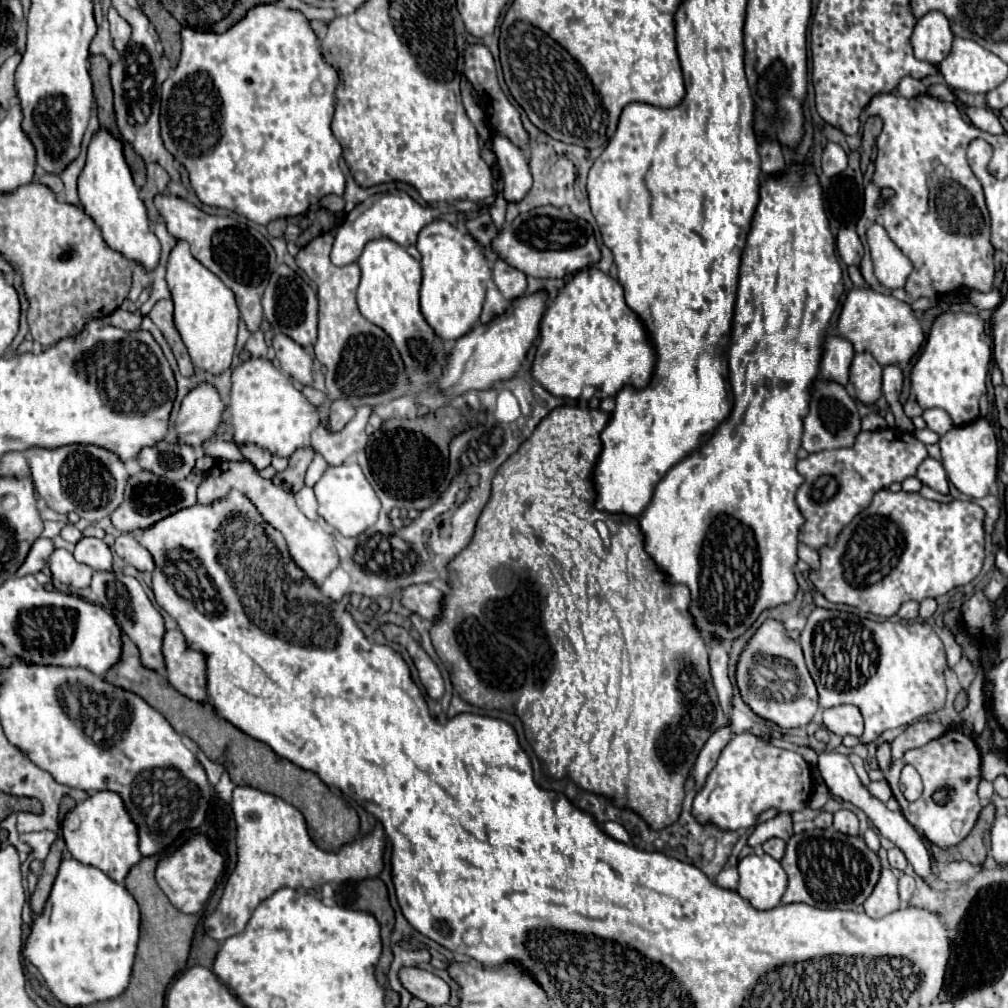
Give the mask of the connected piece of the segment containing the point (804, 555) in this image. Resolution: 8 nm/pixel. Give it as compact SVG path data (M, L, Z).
M800 543L800 545L798 545L798 557L800 557L802 561L806 561L812 571L818 571L820 559L818 559L818 553L816 553L814 549L810 549L810 547L806 547L804 543Z

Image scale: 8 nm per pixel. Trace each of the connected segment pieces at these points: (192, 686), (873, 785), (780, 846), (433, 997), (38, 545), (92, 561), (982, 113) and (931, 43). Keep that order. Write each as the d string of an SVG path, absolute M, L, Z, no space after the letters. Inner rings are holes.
M180 629L164 633L162 655L168 683L194 701L206 701L206 663L204 655L186 649Z
M886 780L871 782L866 789L883 803L886 803L892 796L891 789Z
M770 839L770 841L766 841L762 847L764 847L764 851L766 851L770 857L774 857L776 861L780 861L782 855L784 855L786 843L784 843L782 839Z
M402 967L398 971L398 979L404 989L410 991L412 997L426 1001L428 1005L446 1005L450 997L450 987L430 971L418 967Z
M36 539L30 547L30 553L26 557L26 561L20 565L20 569L16 571L16 577L22 577L22 575L30 575L30 573L38 573L46 567L48 563L48 557L50 553L54 551L54 545L52 545L52 539Z
M82 537L76 543L74 557L80 563L90 565L94 571L112 569L112 553L110 553L108 545L102 539L96 539L96 537Z
M960 101L960 107L964 107L964 115L982 131L988 131L988 133L1002 133L1002 125L996 117L994 111L990 111L988 107L974 107L970 103L962 103Z
M930 11L918 19L914 33L912 33L912 47L914 55L920 61L928 61L938 65L952 47L954 33L950 29L950 21L944 13Z

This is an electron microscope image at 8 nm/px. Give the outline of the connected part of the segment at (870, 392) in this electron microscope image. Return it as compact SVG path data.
M870 353L854 355L854 361L850 365L850 385L854 387L856 399L860 399L866 405L876 403L880 399L880 395L882 395L882 367L874 361L874 357L870 357Z

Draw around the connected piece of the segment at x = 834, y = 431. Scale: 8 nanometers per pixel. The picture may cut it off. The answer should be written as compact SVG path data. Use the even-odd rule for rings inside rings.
M816 379L810 389L810 411L804 417L804 437L802 447L808 453L818 453L826 449L848 449L854 445L858 433L862 431L862 417L858 413L856 401L850 397L844 385L832 379Z

